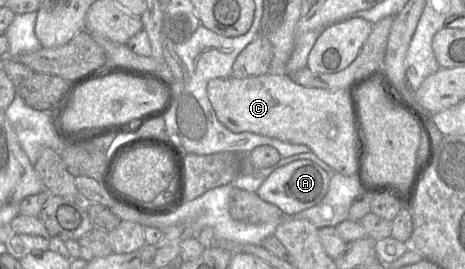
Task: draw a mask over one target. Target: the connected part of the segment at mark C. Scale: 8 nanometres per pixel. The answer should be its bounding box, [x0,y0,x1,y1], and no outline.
[207,72,355,176]

